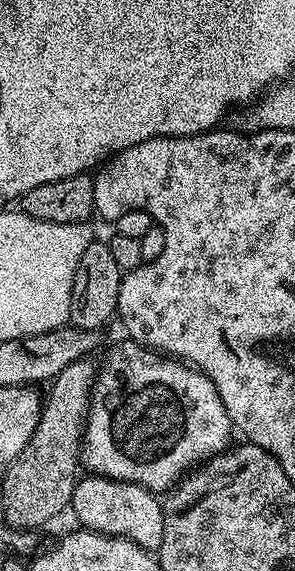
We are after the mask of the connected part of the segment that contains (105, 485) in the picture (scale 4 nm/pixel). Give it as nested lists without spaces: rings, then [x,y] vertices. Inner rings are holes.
[[[100,476],[78,477],[71,503],[71,514],[81,521],[78,523],[86,530],[93,530],[97,534],[109,534],[113,538],[126,538],[150,552],[156,552],[163,540],[165,508],[162,499],[139,484]]]

